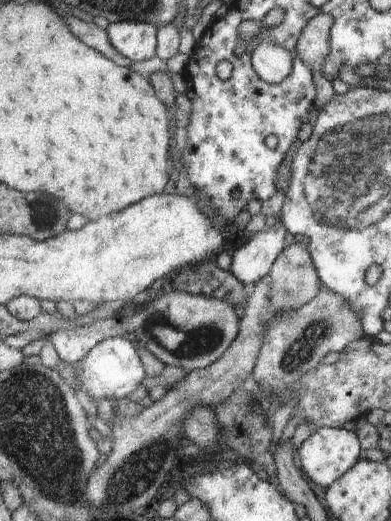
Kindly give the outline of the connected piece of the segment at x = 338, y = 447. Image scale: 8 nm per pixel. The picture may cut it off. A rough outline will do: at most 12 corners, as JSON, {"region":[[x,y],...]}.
{"region":[[321,427],[298,449],[301,471],[326,488],[359,459],[357,435]]}

